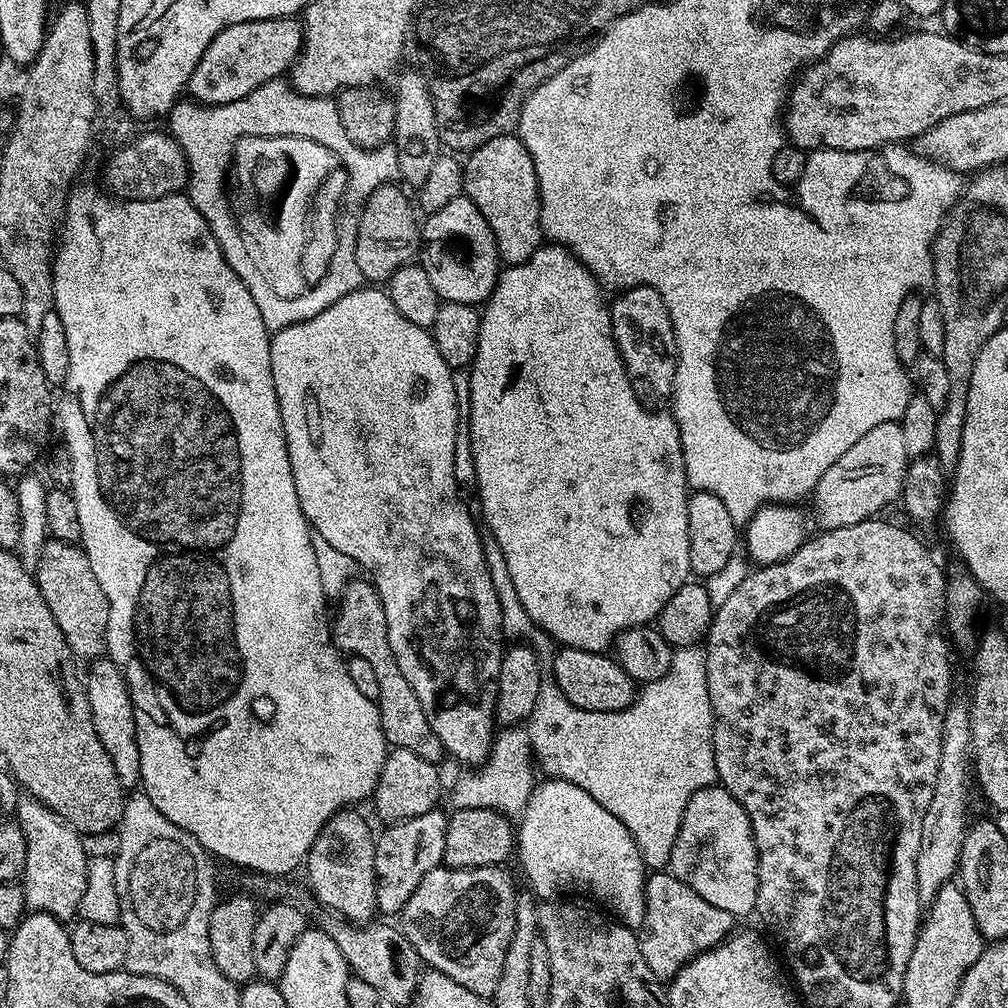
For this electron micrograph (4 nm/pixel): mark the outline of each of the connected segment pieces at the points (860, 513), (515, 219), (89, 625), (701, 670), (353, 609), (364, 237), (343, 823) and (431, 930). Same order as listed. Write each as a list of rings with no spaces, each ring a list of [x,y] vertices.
[[[895,420],[882,422],[869,430],[822,478],[818,478],[816,487],[810,493],[812,508],[816,511],[816,520],[821,529],[854,526],[863,520],[870,520],[881,515],[887,504],[900,500],[900,491],[906,478],[910,457],[906,450],[905,437],[899,423]]]
[[[511,134],[498,138],[493,138],[490,142],[486,142],[484,146],[474,149],[473,152],[467,153],[466,159],[463,161],[464,166],[464,190],[463,195],[470,198],[470,202],[474,202],[474,206],[478,206],[478,210],[482,210],[482,218],[486,218],[486,222],[490,226],[490,230],[494,234],[494,242],[496,249],[500,251],[500,259],[505,265],[511,266],[513,264],[521,264],[526,262],[535,254],[536,251],[542,247],[542,229],[540,227],[540,191],[538,190],[538,180],[536,178],[536,171],[534,164],[530,158],[530,154],[526,150],[526,146],[520,141],[519,135]]]
[[[49,538],[40,551],[40,559],[34,565],[34,579],[40,588],[58,630],[66,638],[73,657],[84,662],[91,662],[105,655],[108,646],[108,619],[110,606],[106,602],[106,593],[98,586],[90,558],[79,543],[68,543]]]
[[[697,646],[675,649],[670,670],[653,684],[643,685],[636,693],[636,701],[617,712],[575,708],[566,694],[558,690],[555,680],[545,679],[538,690],[538,702],[534,702],[534,710],[528,715],[526,727],[539,771],[544,771],[545,777],[582,786],[594,802],[602,802],[602,806],[606,806],[606,810],[626,826],[644,859],[645,869],[664,870],[672,862],[674,842],[682,826],[686,802],[690,802],[698,790],[711,788],[717,783],[712,721],[710,690],[706,686],[706,658],[704,648]]]
[[[353,578],[344,586],[344,593],[338,597],[340,609],[331,621],[333,637],[338,638],[341,653],[351,654],[358,658],[366,658],[378,678],[378,698],[376,704],[382,724],[382,734],[392,748],[414,750],[418,758],[426,758],[433,762],[445,759],[446,753],[438,734],[426,722],[426,714],[422,710],[422,702],[418,702],[418,694],[414,694],[414,686],[406,682],[406,674],[402,674],[402,666],[398,666],[398,658],[394,658],[394,650],[390,646],[386,628],[386,610],[382,610],[382,602],[372,581],[367,578]]]
[[[399,183],[379,184],[363,201],[364,209],[356,221],[354,258],[362,269],[365,281],[386,282],[403,264],[409,263],[422,247],[422,228],[416,224],[417,209],[408,201]]]
[[[341,810],[322,826],[318,838],[310,846],[306,857],[308,884],[316,900],[332,914],[354,924],[366,924],[377,915],[376,907],[376,836],[372,828],[356,813]]]
[[[441,866],[430,870],[430,874],[426,874],[426,878],[418,882],[418,890],[414,890],[410,902],[406,902],[406,906],[398,914],[400,931],[429,969],[454,978],[458,986],[466,986],[466,990],[474,990],[474,994],[489,998],[494,994],[494,986],[498,986],[498,978],[502,978],[502,961],[506,959],[506,946],[510,946],[510,938],[514,934],[514,906],[518,892],[517,889],[512,889],[512,880],[504,870],[500,866]]]

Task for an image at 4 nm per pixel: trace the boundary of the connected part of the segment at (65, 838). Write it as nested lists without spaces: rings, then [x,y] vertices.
[[[27,794],[21,795],[17,799],[14,820],[19,824],[22,834],[26,838],[26,862],[22,873],[25,905],[31,911],[45,912],[55,916],[61,922],[71,921],[79,913],[82,893],[86,890],[90,856],[89,853],[84,853],[85,837],[69,826],[61,816],[54,814],[54,810],[50,810],[45,804]]]

